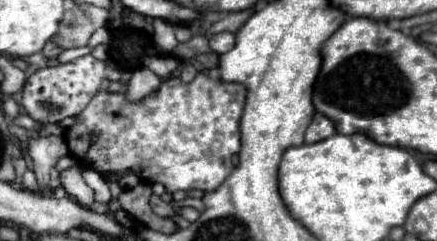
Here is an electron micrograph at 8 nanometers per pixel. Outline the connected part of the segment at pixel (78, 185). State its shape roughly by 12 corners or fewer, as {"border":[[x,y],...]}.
{"border":[[78,166],[60,174],[62,186],[82,206],[94,202],[94,190],[84,184]]}

